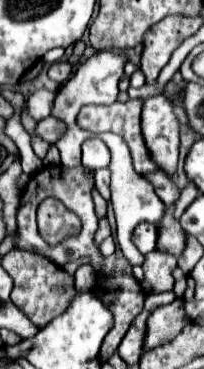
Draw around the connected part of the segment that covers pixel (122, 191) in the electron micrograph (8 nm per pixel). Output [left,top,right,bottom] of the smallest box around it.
[99,133,165,265]

